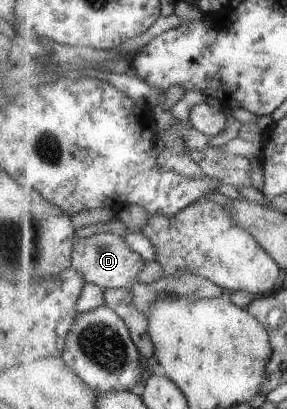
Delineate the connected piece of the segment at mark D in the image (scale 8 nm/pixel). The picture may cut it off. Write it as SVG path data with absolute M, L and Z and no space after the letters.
M104 232L76 240L72 253L72 266L85 278L87 283L93 283L101 288L127 289L139 283L142 270L146 268L146 259L134 251L128 243L130 236Z

